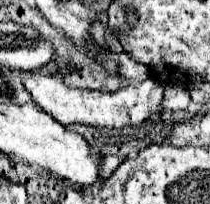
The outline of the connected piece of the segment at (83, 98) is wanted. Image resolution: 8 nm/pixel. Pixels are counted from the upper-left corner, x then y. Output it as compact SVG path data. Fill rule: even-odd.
M24 72L24 86L32 94L34 102L40 104L42 110L52 114L60 124L64 124L64 126L82 124L82 126L94 126L94 128L106 128L106 130L144 126L152 118L150 104L154 108L158 108L162 104L162 96L164 96L164 84L154 76L150 76L146 82L138 84L138 86L126 86L112 94L72 88L72 86L66 86L62 82L62 78L44 76L38 72Z

